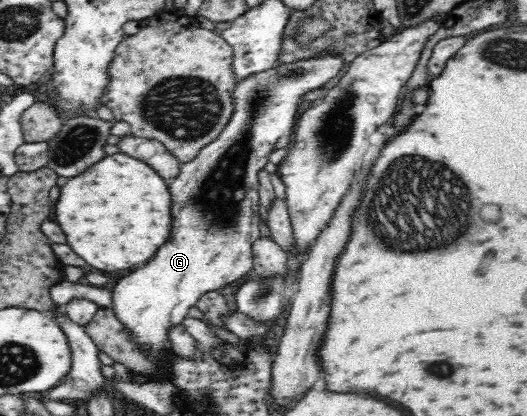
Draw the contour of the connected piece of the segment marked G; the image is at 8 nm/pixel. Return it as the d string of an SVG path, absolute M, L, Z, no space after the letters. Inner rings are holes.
M321 53L317 57L307 57L307 59L299 59L299 61L291 61L291 63L276 63L275 66L267 71L259 71L259 73L253 73L251 77L243 79L243 81L236 81L235 89L235 103L233 103L233 115L229 119L227 125L223 128L223 131L219 134L219 137L209 143L205 149L201 149L201 153L197 154L197 157L193 158L193 161L189 163L183 163L181 165L181 171L179 175L171 181L169 185L169 191L171 191L171 235L169 235L169 241L165 245L161 245L161 249L153 255L153 259L143 267L143 269L137 269L133 271L131 275L123 276L123 279L119 279L114 282L114 287L112 289L113 293L113 303L112 308L116 318L126 327L126 331L130 335L130 339L134 341L138 347L140 347L141 353L146 353L146 355L151 355L156 359L156 361L161 361L163 356L161 353L172 353L171 340L169 340L169 329L175 327L175 325L181 325L183 319L187 317L187 311L197 304L197 301L207 293L208 291L217 291L217 289L226 286L228 283L233 283L237 279L241 279L243 275L247 275L249 271L254 269L253 257L253 245L257 241L257 238L261 236L261 231L259 230L259 221L261 220L259 216L259 178L258 173L260 169L263 169L267 162L269 161L269 154L275 149L283 149L291 143L291 133L293 133L295 125L295 117L297 117L297 107L302 102L302 97L313 91L314 89L320 88L323 84L334 82L334 77L342 70L343 60L340 55L336 53Z

